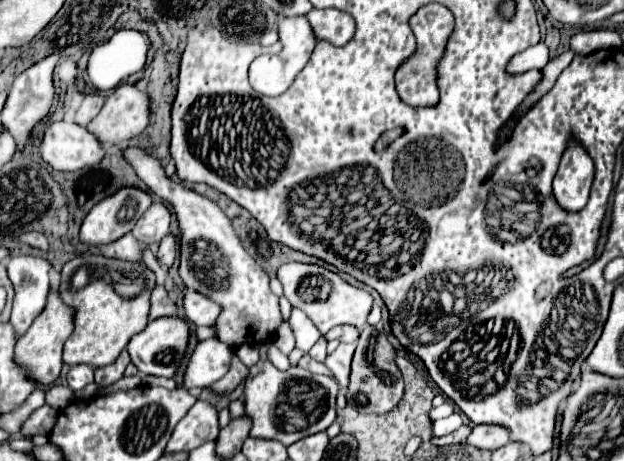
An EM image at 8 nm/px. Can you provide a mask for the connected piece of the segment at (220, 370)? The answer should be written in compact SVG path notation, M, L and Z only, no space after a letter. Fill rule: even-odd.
M212 337L206 341L200 341L188 361L186 373L184 373L184 387L210 387L216 381L220 381L232 361L232 349L226 347L220 339Z

